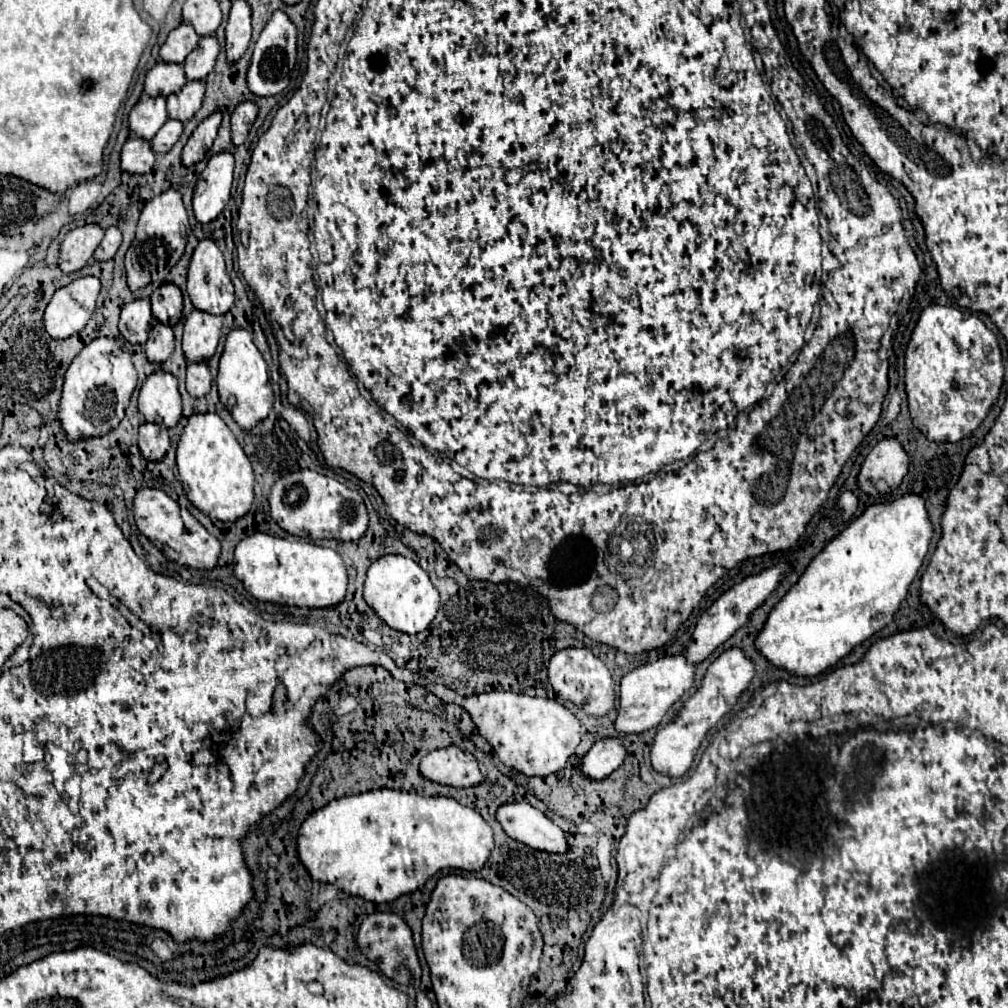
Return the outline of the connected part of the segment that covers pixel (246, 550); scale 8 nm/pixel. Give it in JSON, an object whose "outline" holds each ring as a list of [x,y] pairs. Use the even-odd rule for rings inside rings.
{"outline":[[[263,532],[243,538],[237,544],[233,558],[233,574],[257,600],[299,608],[337,606],[345,600],[347,590],[347,570],[335,550],[315,546],[311,542],[269,536]]]}

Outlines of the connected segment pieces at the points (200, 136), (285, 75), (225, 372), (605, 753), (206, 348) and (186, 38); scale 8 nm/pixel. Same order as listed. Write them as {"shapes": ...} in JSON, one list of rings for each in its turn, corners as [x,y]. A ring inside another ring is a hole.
{"shapes":[[[[211,114],[209,118],[205,118],[205,122],[201,122],[197,126],[197,130],[189,136],[187,144],[183,146],[183,154],[181,154],[181,164],[183,166],[195,166],[197,162],[201,162],[207,154],[207,150],[211,148],[215,136],[217,136],[217,128],[221,124],[221,114]]],[[[277,10],[269,18],[269,22],[265,24],[259,40],[255,42],[253,58],[251,58],[251,64],[249,64],[247,86],[255,96],[275,96],[275,94],[279,94],[287,88],[289,76],[293,72],[293,66],[295,66],[295,48],[297,48],[295,24],[287,18],[287,14]]],[[[231,330],[225,340],[225,350],[221,354],[218,373],[215,378],[221,404],[231,412],[233,420],[243,428],[251,430],[257,422],[265,420],[273,408],[273,390],[269,384],[267,364],[253,344],[253,338],[247,330]]],[[[603,738],[597,740],[591,750],[581,758],[579,770],[589,780],[603,780],[613,770],[621,766],[625,758],[625,748],[615,738]]],[[[193,310],[185,320],[183,332],[183,354],[187,362],[209,360],[219,344],[221,316]]],[[[183,22],[175,30],[169,32],[165,44],[159,50],[159,56],[163,62],[181,64],[191,54],[191,50],[197,46],[197,42],[199,42],[199,36],[197,36],[195,28],[191,24]]]]}

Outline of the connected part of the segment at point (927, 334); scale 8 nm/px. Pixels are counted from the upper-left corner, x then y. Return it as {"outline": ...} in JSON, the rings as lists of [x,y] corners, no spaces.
{"outline":[[[941,304],[927,306],[921,312],[919,322],[917,322],[917,326],[911,334],[911,340],[907,344],[907,350],[905,350],[905,390],[907,390],[907,402],[909,402],[909,412],[911,412],[913,426],[933,442],[959,442],[963,436],[969,436],[983,422],[983,418],[987,416],[991,406],[997,402],[999,390],[1003,386],[1003,374],[1005,372],[1003,372],[1003,360],[1001,360],[1001,350],[999,350],[997,336],[977,316],[973,316],[969,310],[957,310],[957,308],[951,308],[951,306],[941,306]]]}

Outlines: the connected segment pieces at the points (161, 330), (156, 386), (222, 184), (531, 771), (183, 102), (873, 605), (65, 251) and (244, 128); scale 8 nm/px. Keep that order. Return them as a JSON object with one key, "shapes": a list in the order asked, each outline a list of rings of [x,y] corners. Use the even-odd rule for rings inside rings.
{"shapes":[[[[157,322],[149,334],[147,344],[143,346],[143,352],[145,352],[149,362],[163,364],[173,352],[173,330],[171,330],[171,326]]],[[[169,372],[149,376],[139,392],[139,412],[147,422],[157,422],[165,428],[175,428],[181,418],[181,396],[177,378]]],[[[221,152],[211,156],[207,168],[201,172],[193,192],[193,214],[197,222],[213,222],[229,202],[233,182],[233,156]]],[[[431,684],[431,692],[447,704],[459,704],[471,714],[479,734],[493,746],[501,762],[525,776],[549,776],[559,772],[581,740],[581,724],[563,704],[549,698],[531,698],[513,692],[485,692],[459,696],[457,692]]],[[[189,80],[179,94],[167,96],[167,114],[169,118],[189,122],[193,114],[201,108],[205,96],[205,84],[199,80]]],[[[905,494],[905,496],[901,496],[899,500],[895,500],[895,502],[891,502],[891,504],[869,506],[859,518],[855,518],[837,538],[833,538],[833,540],[811,560],[811,564],[809,564],[807,570],[801,574],[801,578],[799,578],[799,580],[789,588],[789,592],[773,606],[773,610],[769,612],[767,620],[765,620],[765,624],[763,624],[763,628],[759,630],[759,634],[757,634],[757,638],[755,638],[755,648],[757,648],[757,652],[759,652],[761,656],[765,656],[765,660],[767,660],[771,666],[781,668],[781,670],[785,670],[785,672],[789,672],[789,674],[797,674],[797,676],[809,676],[809,678],[811,678],[811,676],[817,676],[817,674],[821,674],[823,670],[831,668],[837,660],[841,660],[843,656],[847,656],[855,646],[863,644],[863,642],[865,642],[867,638],[871,638],[877,630],[881,630],[883,626],[887,626],[887,624],[891,622],[891,618],[893,618],[893,614],[897,612],[899,604],[901,604],[903,598],[907,596],[909,584],[911,584],[913,578],[917,576],[917,572],[919,572],[919,568],[921,568],[921,564],[923,564],[923,560],[925,560],[925,556],[927,556],[931,536],[933,536],[933,526],[931,526],[931,522],[929,522],[929,514],[927,514],[925,502],[923,502],[923,498],[917,496],[917,494]]],[[[95,224],[69,230],[61,242],[61,252],[57,260],[59,268],[65,274],[81,270],[93,256],[95,248],[101,244],[101,240],[103,240],[103,230]]],[[[241,102],[231,114],[231,142],[241,146],[247,140],[249,128],[257,118],[257,106],[253,102]]]]}

